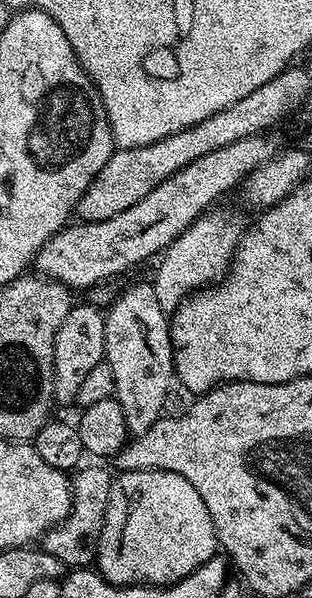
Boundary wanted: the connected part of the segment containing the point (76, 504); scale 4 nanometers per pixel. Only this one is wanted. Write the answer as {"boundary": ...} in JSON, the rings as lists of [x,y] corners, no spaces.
{"boundary":[[[84,465],[74,471],[71,478],[70,510],[66,518],[56,523],[41,539],[41,549],[49,552],[49,556],[57,556],[57,560],[61,560],[67,568],[90,567],[95,562],[95,551],[99,548],[99,533],[103,527],[105,508],[109,504],[113,474],[110,469],[102,470],[99,467],[102,465],[91,465],[95,466]]]}

